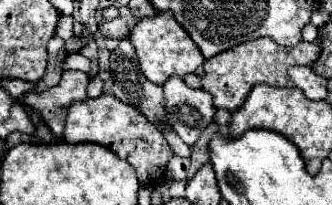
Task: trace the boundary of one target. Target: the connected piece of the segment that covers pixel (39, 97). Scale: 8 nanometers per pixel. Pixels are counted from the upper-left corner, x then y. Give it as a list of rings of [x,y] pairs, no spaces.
[[[67,70],[63,72],[63,78],[57,86],[47,92],[29,92],[25,102],[35,108],[53,130],[53,134],[61,138],[69,106],[87,98],[87,82],[89,76],[85,72]]]

